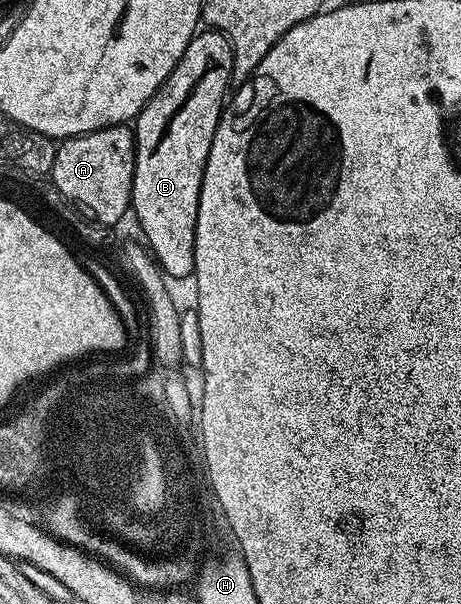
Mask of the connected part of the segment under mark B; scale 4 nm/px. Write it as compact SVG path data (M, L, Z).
M212 29L198 30L193 39L187 45L187 49L183 53L183 57L179 61L179 65L175 65L175 69L167 77L167 81L163 81L163 85L150 97L149 103L143 108L141 114L135 120L135 142L137 144L137 152L135 153L135 173L133 174L133 197L131 200L131 215L137 218L137 223L141 226L144 242L147 244L152 256L156 259L162 272L170 280L190 278L193 275L193 266L195 265L195 229L197 228L197 214L199 213L199 193L203 185L203 173L207 165L207 157L211 153L211 141L215 137L215 129L221 120L221 113L227 103L227 92L230 90L229 83L233 79L233 50L229 44L229 39L222 31L214 31Z

